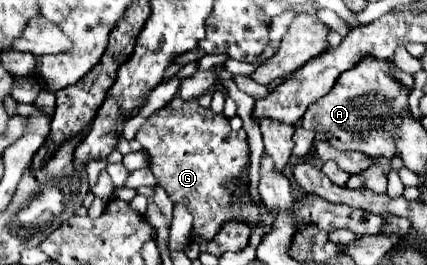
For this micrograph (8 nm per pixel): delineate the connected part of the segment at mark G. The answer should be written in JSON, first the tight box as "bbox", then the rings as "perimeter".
{"bbox":[137,96,269,240],"perimeter":[[[175,96],[165,108],[147,118],[137,134],[137,142],[149,154],[149,168],[171,202],[185,204],[191,210],[195,232],[201,240],[213,240],[229,220],[241,220],[255,226],[269,214],[263,204],[253,202],[247,186],[243,192],[235,194],[239,178],[247,178],[249,174],[249,144],[245,130],[233,130],[223,114],[201,108],[197,100],[183,102]]]}

